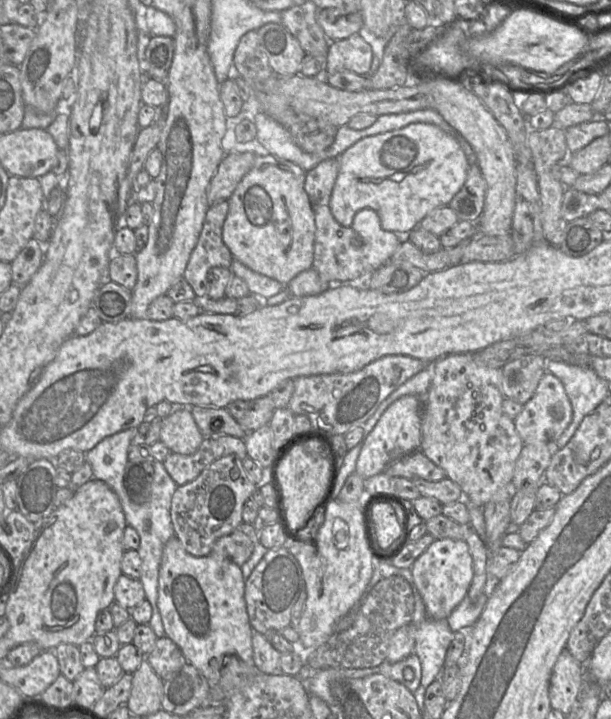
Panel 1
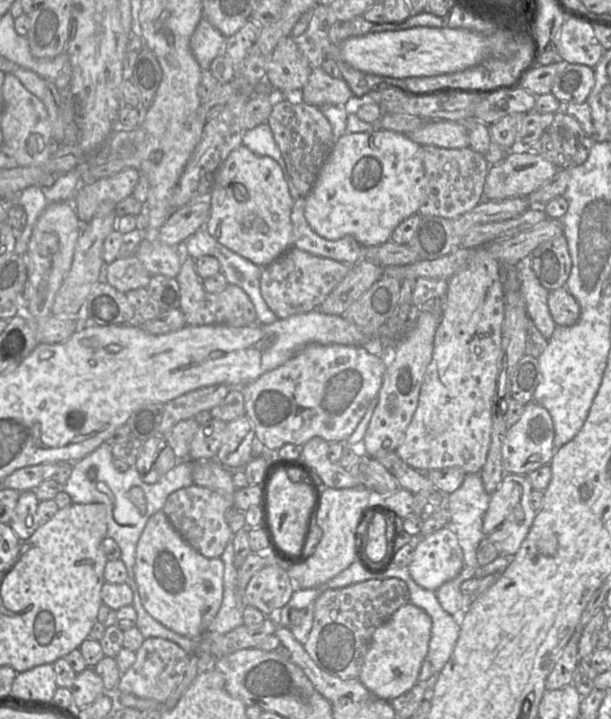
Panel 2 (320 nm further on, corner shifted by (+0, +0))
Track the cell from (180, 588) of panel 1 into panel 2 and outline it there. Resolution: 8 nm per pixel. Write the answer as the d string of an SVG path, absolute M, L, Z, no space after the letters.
M161 510L149 517L136 547L134 577L145 610L172 631L191 638L200 638L207 631L223 599L224 564L219 558L207 558L190 546L174 529Z

